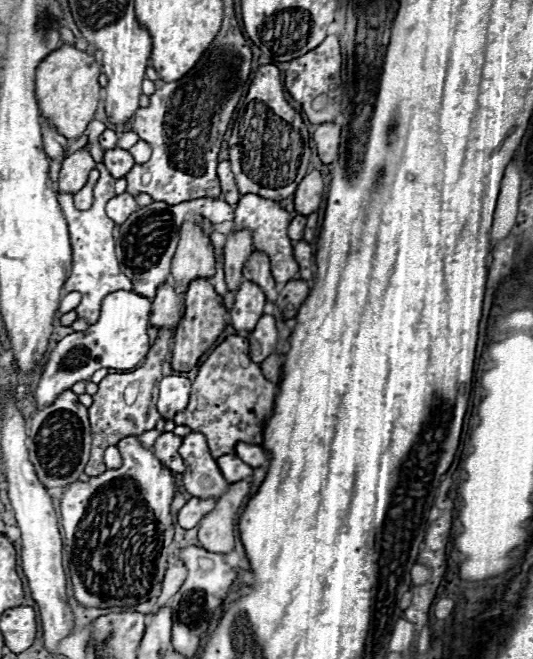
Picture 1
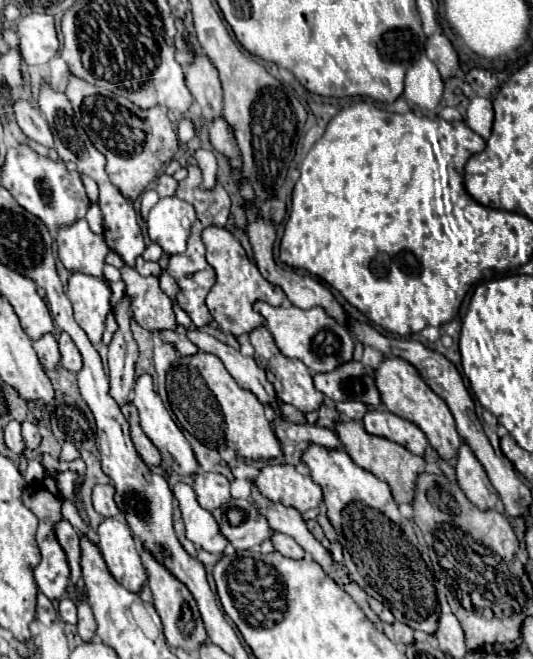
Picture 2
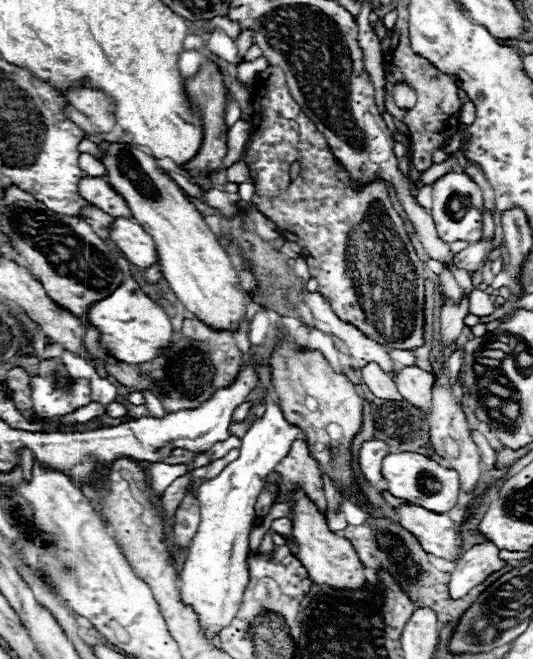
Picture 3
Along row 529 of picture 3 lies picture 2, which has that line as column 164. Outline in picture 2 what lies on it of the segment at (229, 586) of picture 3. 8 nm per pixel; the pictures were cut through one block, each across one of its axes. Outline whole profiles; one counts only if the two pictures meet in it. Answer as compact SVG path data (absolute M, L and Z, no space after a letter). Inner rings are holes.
M160 198L160 202L148 214L148 236L152 242L162 246L168 256L182 254L186 250L186 240L190 228L196 220L194 208L176 198Z

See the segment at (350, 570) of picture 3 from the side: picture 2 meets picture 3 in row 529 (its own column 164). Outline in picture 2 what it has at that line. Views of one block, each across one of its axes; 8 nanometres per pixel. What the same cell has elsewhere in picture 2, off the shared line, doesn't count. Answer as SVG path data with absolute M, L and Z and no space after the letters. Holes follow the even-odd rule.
M122 266L122 280L126 282L126 294L134 320L146 330L174 330L176 320L170 298L162 292L156 276L142 276L136 268Z

